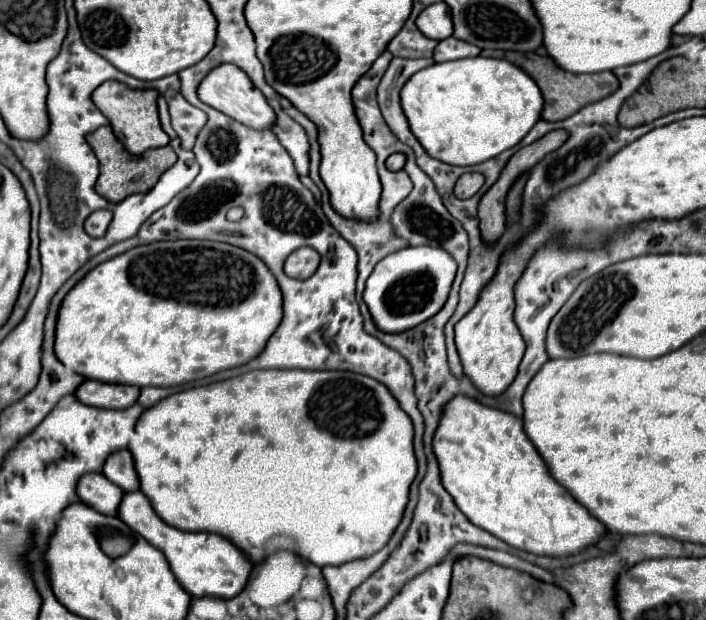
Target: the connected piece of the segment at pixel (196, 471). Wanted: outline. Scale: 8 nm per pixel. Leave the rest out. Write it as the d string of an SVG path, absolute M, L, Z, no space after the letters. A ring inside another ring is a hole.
M263 369L263 371L249 371L245 375L239 375L239 377L233 377L233 379L227 379L227 381L217 381L217 383L211 383L211 385L203 385L203 387L193 387L193 389L187 389L187 391L179 391L179 393L173 393L165 399L161 399L159 403L151 405L149 409L145 409L145 413L141 413L141 417L137 419L137 425L135 425L135 437L129 441L129 451L133 455L133 461L135 461L135 471L137 471L137 477L139 477L139 489L141 493L145 493L145 497L149 497L155 513L167 523L167 525L173 525L175 529L181 529L181 531L209 531L209 533L217 533L221 537L225 537L227 541L231 541L237 549L241 549L251 563L259 563L267 553L263 549L265 541L273 535L291 535L297 543L299 543L299 549L297 553L319 565L319 567L325 567L325 565L343 565L347 561L355 561L355 559L363 559L363 557L369 557L373 553L377 553L387 541L389 537L393 535L395 527L399 525L401 517L403 517L403 509L409 501L409 485L413 483L415 475L417 475L417 461L415 461L415 453L413 453L413 425L411 425L411 419L409 415L399 407L397 399L389 393L389 389L371 379L371 377L365 377L365 375L357 375L357 373L349 373L349 371L301 371L301 369Z

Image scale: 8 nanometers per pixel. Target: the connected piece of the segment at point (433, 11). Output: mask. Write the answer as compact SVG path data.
M439 1L423 9L421 15L417 17L417 27L421 33L425 33L429 39L435 39L435 41L449 37L453 33L453 23L451 23L451 13L447 3Z

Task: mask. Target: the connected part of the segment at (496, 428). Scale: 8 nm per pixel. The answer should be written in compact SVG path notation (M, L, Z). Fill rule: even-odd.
M453 397L433 437L441 483L465 517L515 549L535 555L571 555L595 543L605 527L579 505L547 471L523 431L523 419L485 407L471 397Z

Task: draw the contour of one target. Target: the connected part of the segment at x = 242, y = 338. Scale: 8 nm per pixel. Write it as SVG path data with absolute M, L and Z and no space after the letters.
M157 241L99 263L65 295L55 325L55 355L85 379L135 387L175 387L257 357L281 315L281 289L267 265L249 251L217 241Z

